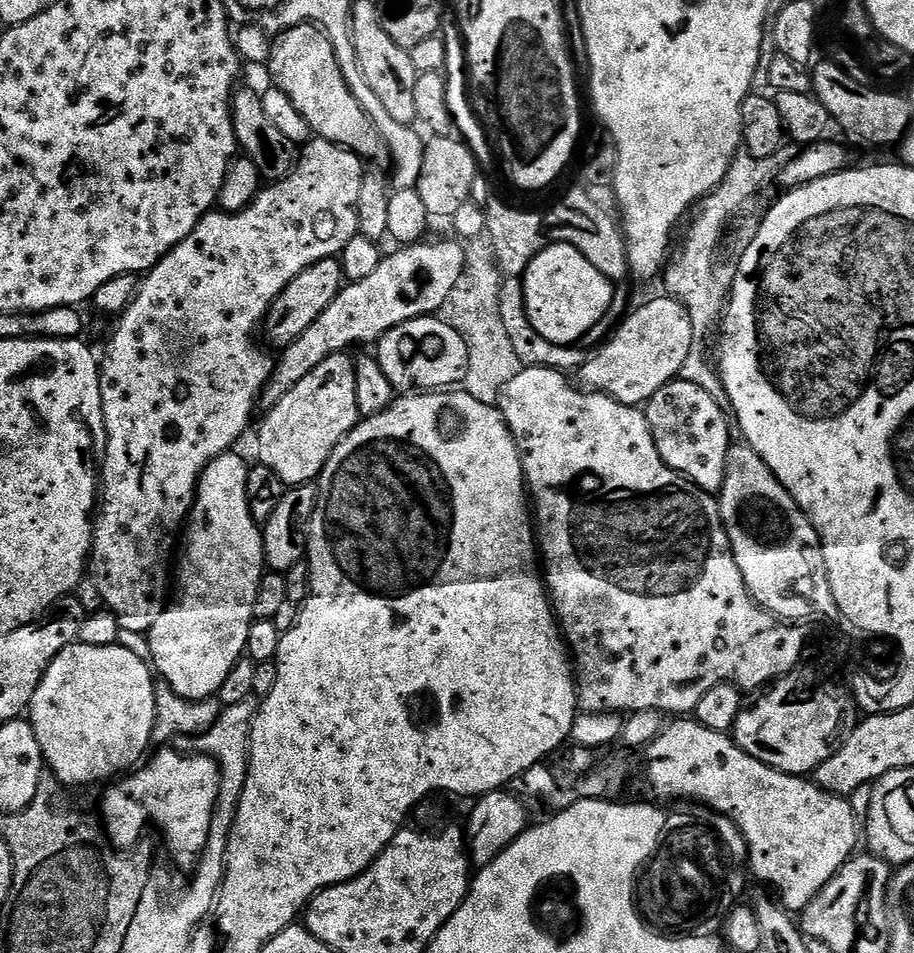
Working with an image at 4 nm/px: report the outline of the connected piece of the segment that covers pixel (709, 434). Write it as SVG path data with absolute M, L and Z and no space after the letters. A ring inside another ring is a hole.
M677 378L662 386L662 390L643 405L642 411L662 462L702 490L719 494L724 486L728 451L733 448L734 439L728 429L730 416L723 412L718 402L693 382Z

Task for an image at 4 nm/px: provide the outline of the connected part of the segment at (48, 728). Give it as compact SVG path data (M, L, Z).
M77 642L64 648L62 654L58 654L58 658L54 658L54 662L46 670L31 704L28 705L26 716L38 738L45 765L51 771L53 768L57 778L64 784L111 781L135 769L145 759L144 751L147 750L148 743L153 743L156 696L154 672L145 657L144 661L138 653L124 647L120 644L86 646Z

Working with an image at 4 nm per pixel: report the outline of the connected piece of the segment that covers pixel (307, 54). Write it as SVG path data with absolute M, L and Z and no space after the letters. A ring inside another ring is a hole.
M299 24L279 33L272 40L272 53L266 71L272 75L274 87L294 102L298 114L306 118L310 130L319 139L349 148L353 154L368 162L385 159L384 140L366 110L358 106L358 98L350 94L350 86L346 86L334 46L323 28L317 28L314 24Z

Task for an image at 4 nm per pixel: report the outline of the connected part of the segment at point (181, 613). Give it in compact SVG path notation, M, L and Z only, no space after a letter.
M236 450L223 452L201 474L200 483L196 486L196 503L186 521L182 551L174 572L174 599L165 607L158 622L154 622L152 629L146 633L148 648L152 651L150 660L159 679L166 681L178 696L187 700L215 697L222 682L226 682L230 670L234 670L234 666L245 655L250 626L256 619L258 586L266 571L264 534L261 525L250 514L250 502L246 498L250 464L238 453Z

